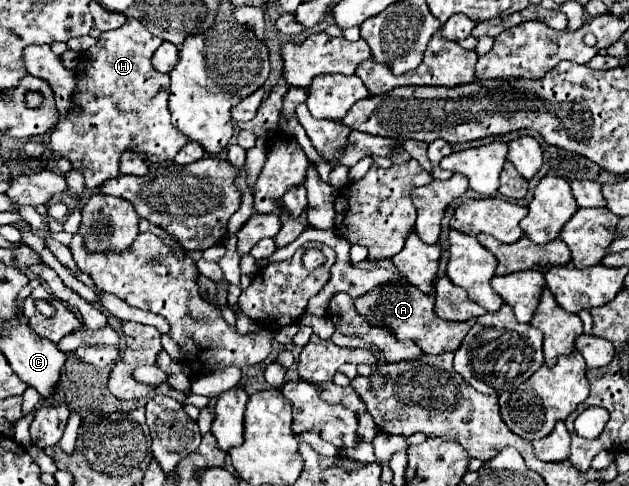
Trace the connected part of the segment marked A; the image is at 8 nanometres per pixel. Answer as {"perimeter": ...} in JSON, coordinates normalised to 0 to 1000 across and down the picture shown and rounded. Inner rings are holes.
{"perimeter":[[[655,586],[595,591],[582,607],[563,615],[563,628],[566,628],[569,644],[576,644],[576,652],[582,652],[591,669],[623,677],[633,698],[655,698],[661,710],[668,710],[668,718],[674,726],[684,726],[684,730],[725,722],[731,714],[734,698],[741,693],[741,685],[757,665],[757,656],[747,656],[738,665],[719,665],[719,660],[700,656],[690,640],[690,611],[674,611]]]}

